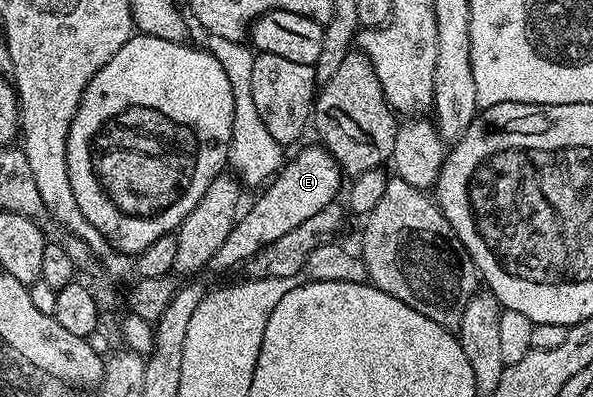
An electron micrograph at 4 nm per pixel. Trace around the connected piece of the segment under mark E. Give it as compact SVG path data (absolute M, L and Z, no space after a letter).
M314 146L301 150L292 160L290 158L278 175L259 193L261 195L255 203L242 212L225 239L225 244L207 262L208 272L221 275L241 262L248 262L265 245L289 233L306 218L313 217L319 209L340 198L339 186L345 180L345 172L325 147Z

